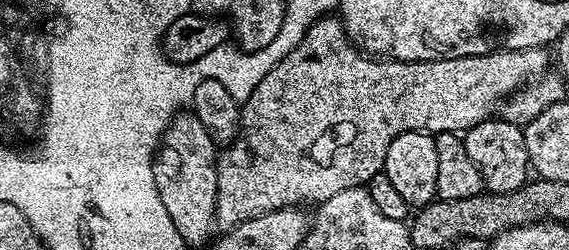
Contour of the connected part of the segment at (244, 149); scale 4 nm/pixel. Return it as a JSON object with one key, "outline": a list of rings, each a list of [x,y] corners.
{"outline":[[[320,17],[316,19],[305,33],[301,45],[293,49],[293,53],[276,58],[275,63],[259,79],[259,84],[252,89],[241,103],[241,130],[234,143],[226,144],[217,159],[217,205],[215,206],[215,221],[220,232],[226,233],[238,223],[249,221],[253,217],[261,217],[261,213],[273,213],[277,209],[299,207],[300,204],[311,202],[318,205],[324,199],[333,197],[333,193],[341,193],[345,189],[353,189],[370,184],[373,176],[380,174],[385,161],[385,153],[389,153],[389,145],[401,133],[406,131],[426,131],[438,133],[453,131],[466,133],[473,125],[492,118],[491,111],[500,106],[515,91],[520,91],[528,83],[538,80],[548,70],[547,54],[542,47],[525,49],[524,51],[494,51],[488,55],[470,55],[456,59],[434,59],[420,63],[402,63],[400,59],[372,57],[359,50],[345,33],[343,20],[338,17]]]}

